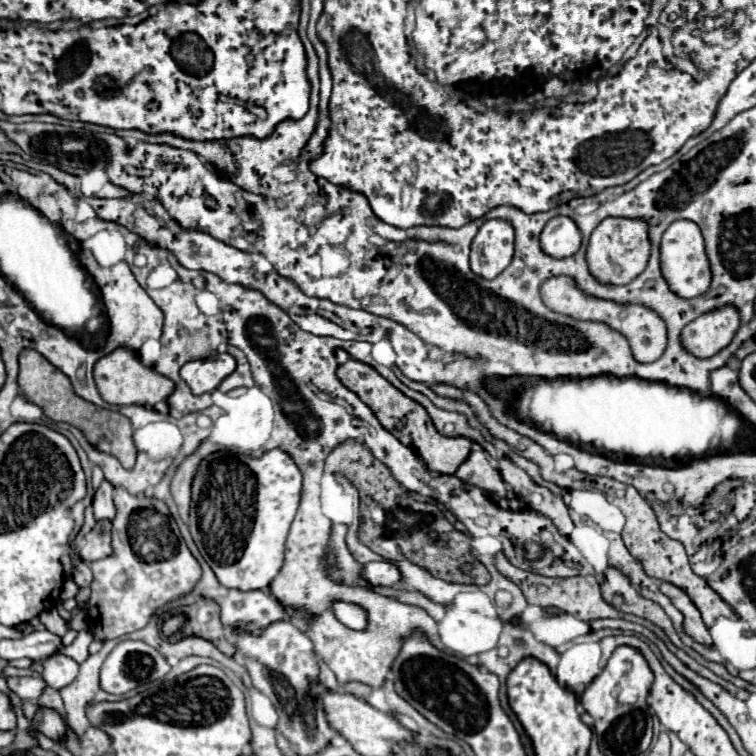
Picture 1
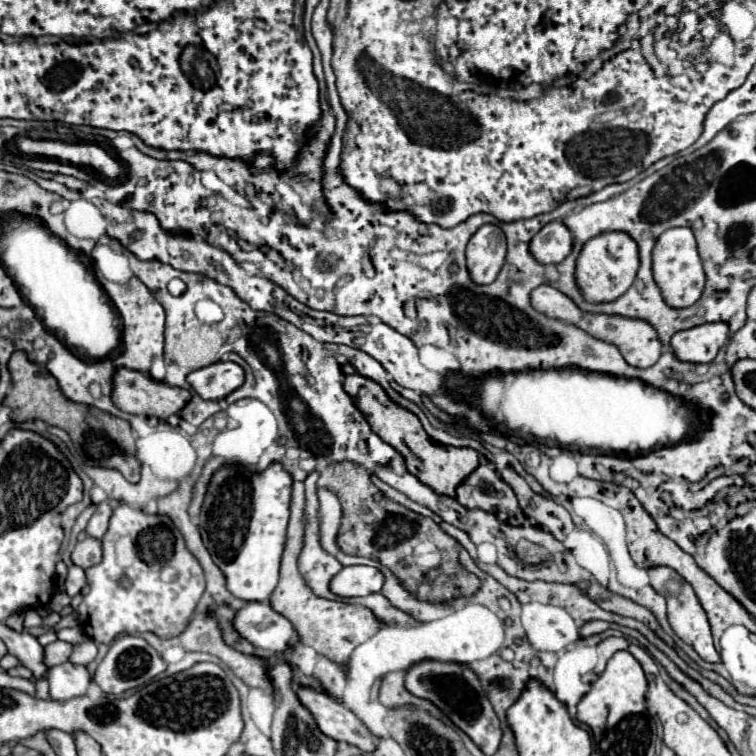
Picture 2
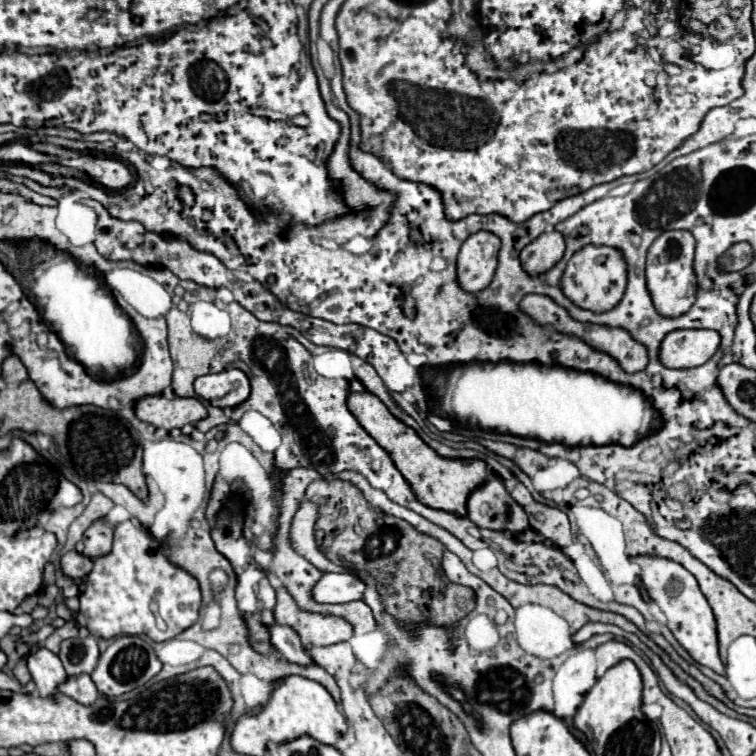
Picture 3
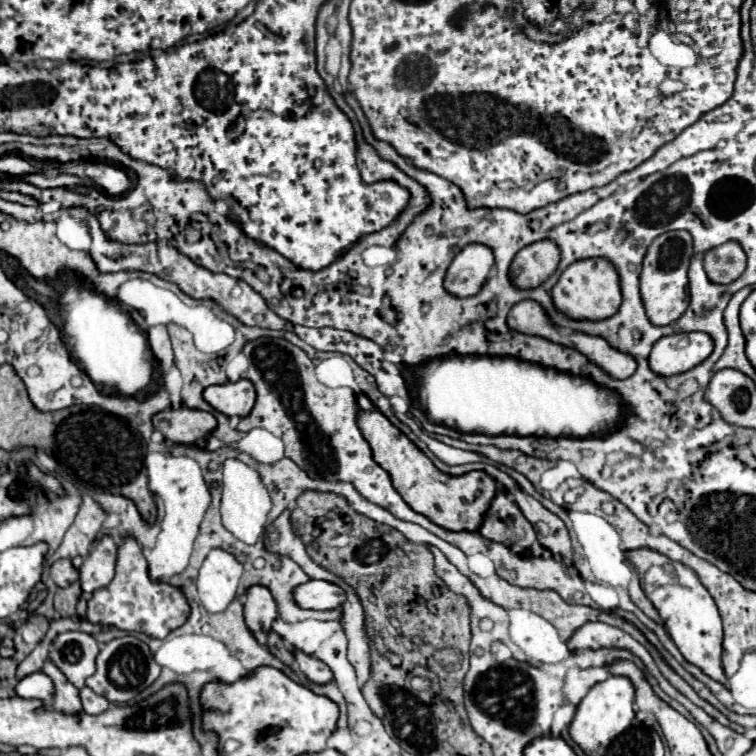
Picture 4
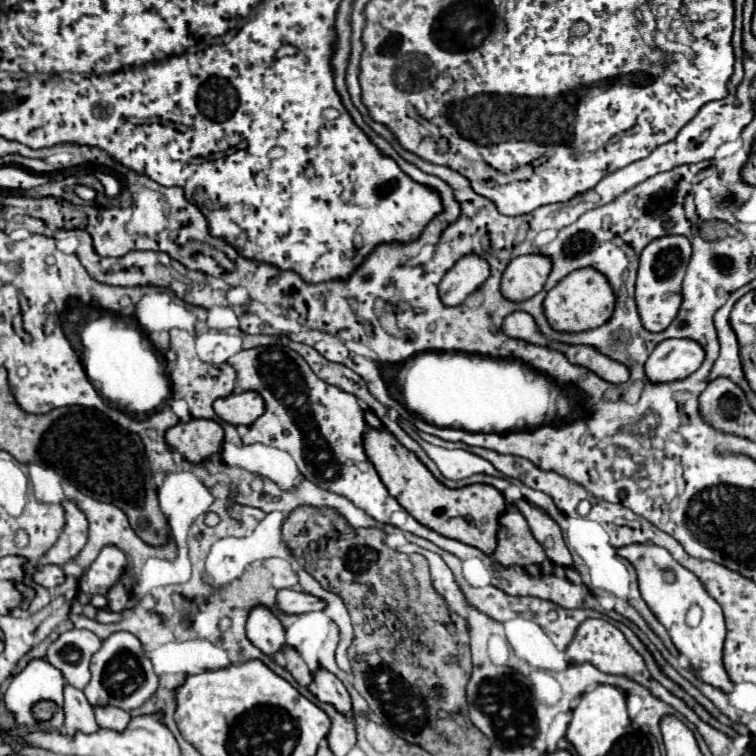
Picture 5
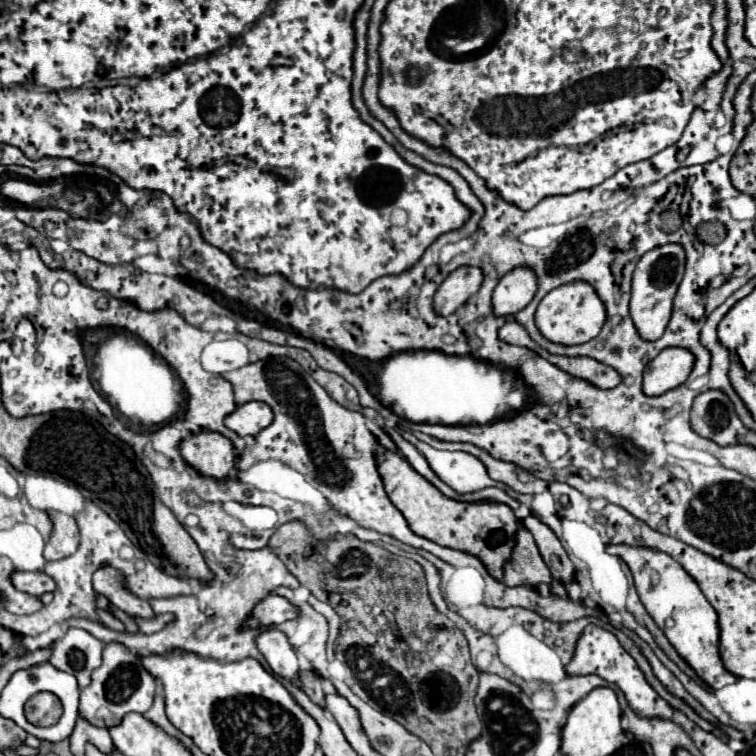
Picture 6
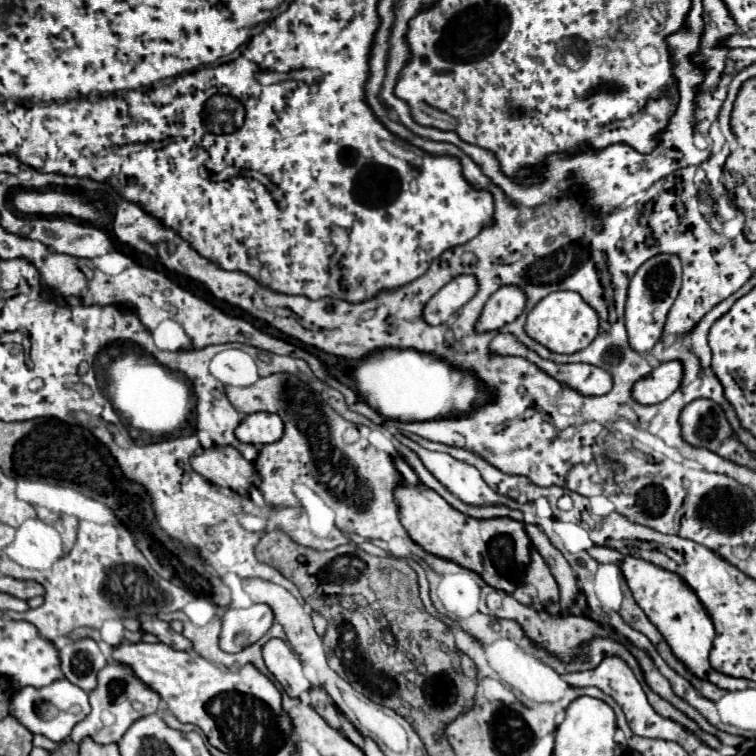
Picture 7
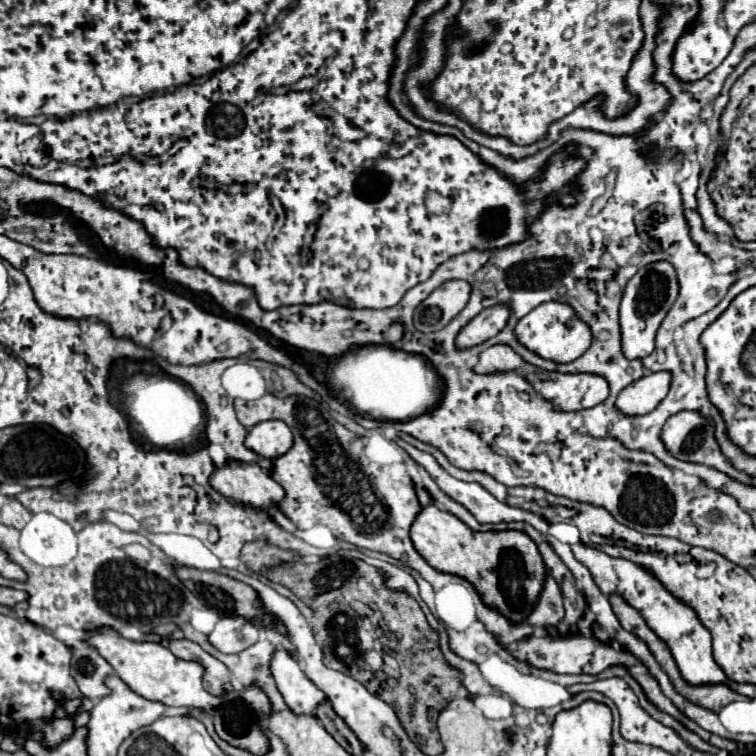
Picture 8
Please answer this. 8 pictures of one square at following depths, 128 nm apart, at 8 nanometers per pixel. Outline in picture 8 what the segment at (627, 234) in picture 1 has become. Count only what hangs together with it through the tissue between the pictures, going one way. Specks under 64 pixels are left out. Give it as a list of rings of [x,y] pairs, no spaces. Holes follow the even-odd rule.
[[[544,302],[536,306],[530,314],[526,314],[518,324],[516,324],[516,336],[518,340],[532,352],[536,352],[542,358],[550,358],[556,362],[572,362],[578,356],[582,356],[592,342],[592,332],[588,324],[584,324],[574,308],[564,302]]]

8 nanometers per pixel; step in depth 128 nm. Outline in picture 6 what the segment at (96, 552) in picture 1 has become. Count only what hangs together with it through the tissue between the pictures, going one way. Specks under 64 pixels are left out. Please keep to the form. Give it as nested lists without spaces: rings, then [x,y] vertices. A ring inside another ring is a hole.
[[[14,572],[12,582],[18,590],[34,596],[42,596],[44,592],[52,592],[56,588],[56,582],[44,572]]]

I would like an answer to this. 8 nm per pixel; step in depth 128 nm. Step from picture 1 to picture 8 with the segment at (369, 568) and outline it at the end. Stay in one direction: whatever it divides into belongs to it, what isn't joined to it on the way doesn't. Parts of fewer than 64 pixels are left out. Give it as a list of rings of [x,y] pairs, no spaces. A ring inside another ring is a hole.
[[[224,616],[210,634],[210,642],[224,654],[238,654],[258,642],[258,624],[242,616]]]

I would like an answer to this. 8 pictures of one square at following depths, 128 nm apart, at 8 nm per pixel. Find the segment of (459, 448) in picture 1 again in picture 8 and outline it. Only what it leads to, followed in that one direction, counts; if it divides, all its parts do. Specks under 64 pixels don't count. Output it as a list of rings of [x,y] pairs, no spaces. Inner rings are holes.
[[[434,504],[422,506],[410,528],[410,540],[416,552],[436,570],[456,574],[474,584],[482,600],[500,610],[512,622],[524,622],[536,606],[546,580],[542,556],[532,538],[518,530],[474,532],[460,518],[440,510]]]

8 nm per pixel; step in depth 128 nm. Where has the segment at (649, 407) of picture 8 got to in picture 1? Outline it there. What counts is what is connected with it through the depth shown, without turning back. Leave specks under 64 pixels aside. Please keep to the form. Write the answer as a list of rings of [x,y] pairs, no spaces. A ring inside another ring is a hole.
[[[726,304],[724,308],[714,308],[692,320],[682,330],[682,344],[696,358],[710,358],[732,342],[738,326],[738,308]]]

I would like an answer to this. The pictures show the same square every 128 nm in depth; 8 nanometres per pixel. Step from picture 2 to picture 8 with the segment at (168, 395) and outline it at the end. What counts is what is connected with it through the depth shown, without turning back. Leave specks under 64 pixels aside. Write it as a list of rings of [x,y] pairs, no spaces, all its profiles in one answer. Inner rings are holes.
[[[228,460],[220,468],[216,466],[210,476],[210,484],[214,490],[218,490],[228,500],[236,504],[244,504],[244,506],[276,506],[284,498],[282,486],[274,482],[270,474],[266,474],[258,464],[244,464],[238,460]]]

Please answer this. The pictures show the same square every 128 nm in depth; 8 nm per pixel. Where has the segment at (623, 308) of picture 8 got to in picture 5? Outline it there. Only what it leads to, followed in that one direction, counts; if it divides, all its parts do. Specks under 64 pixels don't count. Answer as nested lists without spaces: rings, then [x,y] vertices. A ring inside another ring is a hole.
[[[662,236],[652,240],[640,254],[636,280],[636,304],[642,324],[650,332],[662,332],[678,316],[682,304],[682,278],[692,256],[692,246],[686,236]]]

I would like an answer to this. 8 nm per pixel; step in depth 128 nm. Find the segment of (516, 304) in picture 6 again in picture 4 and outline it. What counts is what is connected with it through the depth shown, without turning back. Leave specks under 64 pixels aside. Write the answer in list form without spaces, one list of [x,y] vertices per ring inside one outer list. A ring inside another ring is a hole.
[[[552,240],[524,246],[510,266],[510,278],[518,288],[536,288],[554,274],[560,262],[560,248]]]

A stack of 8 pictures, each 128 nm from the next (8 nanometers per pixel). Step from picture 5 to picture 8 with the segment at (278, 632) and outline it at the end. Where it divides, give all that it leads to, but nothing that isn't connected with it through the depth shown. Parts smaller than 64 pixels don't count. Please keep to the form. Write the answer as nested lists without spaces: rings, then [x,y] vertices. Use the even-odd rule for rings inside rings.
[[[286,650],[274,652],[270,660],[270,672],[278,684],[280,694],[294,714],[312,714],[314,708],[326,700],[324,692],[318,690],[310,678],[306,678],[298,662],[290,658]]]

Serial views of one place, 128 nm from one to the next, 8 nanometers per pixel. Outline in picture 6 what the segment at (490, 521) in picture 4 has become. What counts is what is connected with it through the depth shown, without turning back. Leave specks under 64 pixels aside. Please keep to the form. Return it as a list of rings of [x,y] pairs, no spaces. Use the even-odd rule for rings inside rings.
[[[520,526],[516,532],[516,544],[508,564],[504,564],[504,584],[506,586],[536,586],[540,582],[550,584],[552,574],[544,564],[532,534]]]

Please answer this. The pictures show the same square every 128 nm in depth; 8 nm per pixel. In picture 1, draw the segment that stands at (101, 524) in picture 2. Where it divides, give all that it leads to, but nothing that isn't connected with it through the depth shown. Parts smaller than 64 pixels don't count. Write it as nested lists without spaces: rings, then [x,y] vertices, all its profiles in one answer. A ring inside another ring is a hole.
[[[102,480],[102,484],[98,486],[98,490],[94,494],[94,506],[92,506],[96,520],[114,518],[116,508],[114,508],[112,496],[114,496],[114,486],[108,484],[108,480]]]

